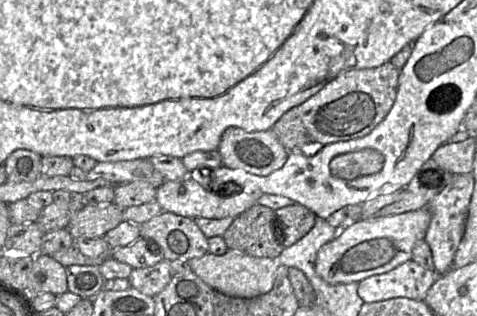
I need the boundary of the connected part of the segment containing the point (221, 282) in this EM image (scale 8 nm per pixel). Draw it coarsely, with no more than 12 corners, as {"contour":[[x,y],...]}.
{"contour":[[230,249],[187,261],[226,296],[254,298],[273,287],[276,259]]}

